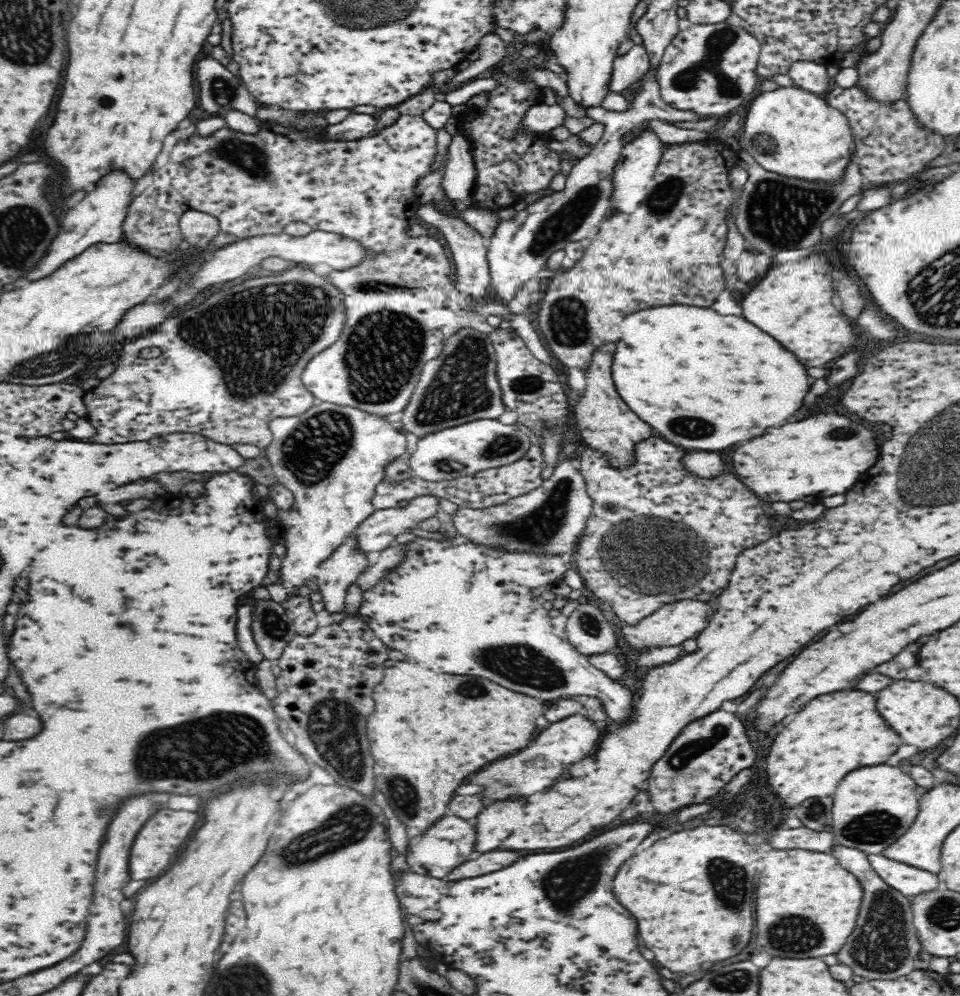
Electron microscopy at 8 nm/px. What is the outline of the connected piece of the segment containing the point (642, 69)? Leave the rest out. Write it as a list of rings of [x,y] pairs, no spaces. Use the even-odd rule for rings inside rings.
[[[634,44],[627,54],[614,59],[613,73],[609,82],[610,91],[618,93],[636,84],[650,68],[648,51],[643,44]]]

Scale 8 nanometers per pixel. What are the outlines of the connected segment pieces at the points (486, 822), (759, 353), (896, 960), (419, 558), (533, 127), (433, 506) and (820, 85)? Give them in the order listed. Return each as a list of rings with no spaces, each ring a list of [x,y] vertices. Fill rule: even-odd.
[[[510,798],[510,800],[496,800],[492,806],[484,808],[474,818],[478,840],[476,852],[490,852],[502,846],[504,838],[508,836],[514,826],[518,828],[520,820],[524,818],[524,808],[528,800],[524,798]]]
[[[674,304],[674,306],[662,306],[662,308],[658,306],[658,308],[646,308],[642,312],[634,312],[630,314],[628,326],[616,346],[618,348],[616,348],[614,364],[612,364],[612,378],[614,378],[618,394],[630,406],[630,410],[636,412],[644,422],[648,422],[664,440],[670,440],[670,443],[678,444],[678,447],[682,446],[685,450],[692,450],[692,448],[699,451],[724,450],[730,444],[736,444],[740,440],[750,440],[754,436],[760,436],[764,434],[768,426],[784,424],[784,420],[788,420],[802,406],[802,400],[806,392],[810,390],[808,374],[804,366],[788,350],[784,350],[772,336],[768,336],[766,332],[762,332],[760,328],[756,328],[754,324],[750,324],[748,320],[740,316],[722,316],[714,312],[712,308],[692,308],[684,304]]]
[[[836,846],[834,856],[840,860],[842,868],[854,873],[862,887],[862,902],[856,918],[852,936],[846,940],[842,950],[836,954],[837,962],[852,968],[853,974],[864,980],[890,980],[916,969],[914,958],[922,948],[913,923],[911,898],[888,886],[872,869],[867,854],[860,850]]]
[[[460,534],[455,538],[446,539],[444,541],[429,540],[420,537],[419,540],[414,540],[414,542],[409,543],[405,559],[402,559],[398,568],[392,570],[390,573],[386,573],[384,580],[382,580],[378,586],[374,586],[374,588],[364,593],[358,616],[370,625],[370,628],[374,631],[374,635],[376,635],[379,640],[382,640],[386,646],[390,649],[404,652],[407,660],[434,664],[440,672],[446,672],[446,674],[482,676],[482,678],[488,678],[488,680],[492,680],[492,682],[496,682],[496,684],[502,684],[502,686],[506,686],[506,688],[510,688],[510,690],[514,690],[514,692],[528,694],[528,696],[534,696],[534,698],[542,698],[545,704],[570,696],[578,696],[580,698],[584,696],[594,696],[599,698],[600,703],[604,705],[607,716],[621,727],[631,719],[633,710],[636,708],[634,699],[632,699],[632,691],[626,685],[618,683],[614,678],[610,678],[599,668],[596,668],[586,656],[575,650],[575,646],[572,646],[572,644],[566,640],[562,640],[560,636],[553,634],[551,617],[548,615],[548,611],[542,607],[541,600],[534,597],[531,593],[532,588],[538,588],[540,586],[546,587],[548,584],[561,582],[564,573],[570,568],[573,568],[573,564],[566,564],[566,562],[562,560],[562,555],[536,555],[536,553],[496,551],[496,549],[488,548],[484,545],[476,545]]]
[[[538,104],[528,108],[522,118],[522,131],[524,133],[547,133],[556,126],[562,126],[566,118],[564,109],[558,104],[547,106]]]
[[[424,494],[414,496],[405,506],[376,509],[355,530],[355,538],[359,548],[364,552],[384,550],[390,547],[397,536],[409,532],[413,528],[420,528],[419,524],[438,514],[440,510],[439,496]]]
[[[798,61],[789,68],[789,75],[797,87],[824,97],[828,89],[826,67],[817,62]]]

